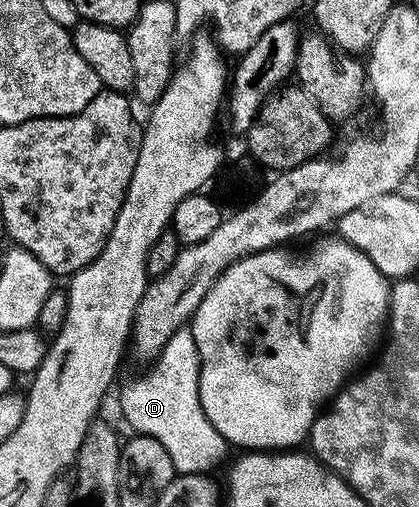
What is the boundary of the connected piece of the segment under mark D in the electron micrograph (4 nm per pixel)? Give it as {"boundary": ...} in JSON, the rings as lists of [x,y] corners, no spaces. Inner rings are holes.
{"boundary":[[[189,327],[178,329],[153,361],[152,370],[132,380],[120,392],[120,412],[137,435],[154,438],[165,447],[179,475],[207,473],[228,450],[224,436],[215,430],[202,410],[201,356]]]}

